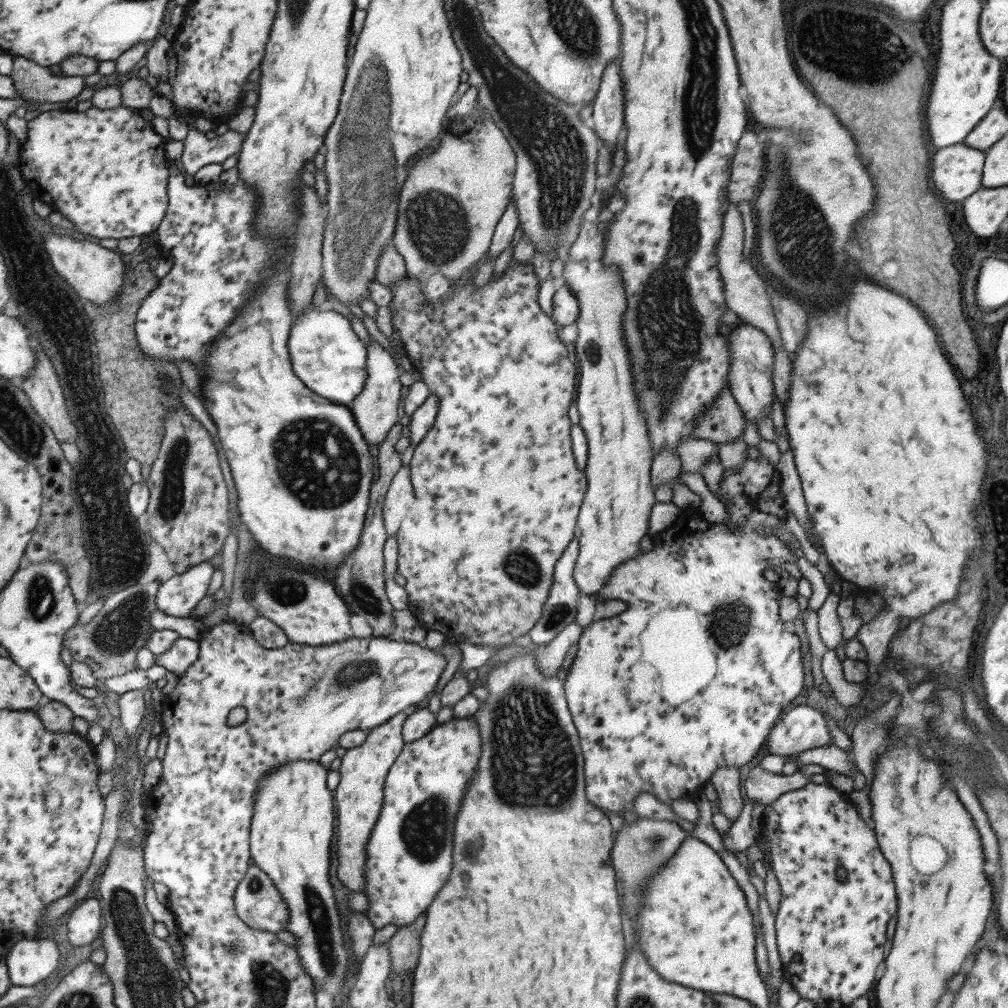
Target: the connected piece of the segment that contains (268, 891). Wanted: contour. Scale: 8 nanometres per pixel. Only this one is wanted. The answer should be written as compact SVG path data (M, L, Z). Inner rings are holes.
M251 865L234 897L239 916L251 928L271 933L286 929L290 909L262 869Z

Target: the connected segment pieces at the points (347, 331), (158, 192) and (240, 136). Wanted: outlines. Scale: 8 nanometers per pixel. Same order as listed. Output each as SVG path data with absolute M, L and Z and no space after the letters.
M312 303L300 312L291 324L287 340L293 374L315 392L332 403L349 406L362 391L366 373L366 349L355 336L347 318L327 306L316 308Z
M125 104L118 106L117 108L108 108L107 110L101 110L95 106L91 106L87 111L78 112L75 109L58 109L43 111L40 115L31 119L28 122L30 131L27 142L20 144L20 159L19 168L21 168L24 174L25 180L27 180L27 186L33 191L35 198L41 200L47 204L51 211L61 212L61 215L69 220L77 230L81 233L101 239L124 239L131 238L133 236L139 237L141 235L155 235L158 229L161 227L163 220L166 219L167 211L170 208L170 195L169 195L169 180L170 180L170 168L167 165L168 154L166 151L165 137L159 136L153 128L153 124L149 117L145 113L137 109L133 109Z
M183 112L183 116L185 116L185 122L189 127L188 135L183 140L184 153L178 160L184 173L194 175L205 164L223 164L227 158L240 154L242 151L246 133L235 131L233 128L226 128L225 134L209 139L205 133L201 133L193 127L193 122L199 116L186 114L186 112Z

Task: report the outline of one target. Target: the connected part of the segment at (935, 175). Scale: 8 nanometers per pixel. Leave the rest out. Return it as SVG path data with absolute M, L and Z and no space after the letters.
M959 142L931 156L930 179L943 198L957 202L981 188L984 153Z

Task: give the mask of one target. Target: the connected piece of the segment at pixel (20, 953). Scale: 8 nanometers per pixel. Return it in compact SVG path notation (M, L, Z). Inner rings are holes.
M25 939L10 949L6 966L13 985L35 986L56 972L59 960L61 954L53 939Z

